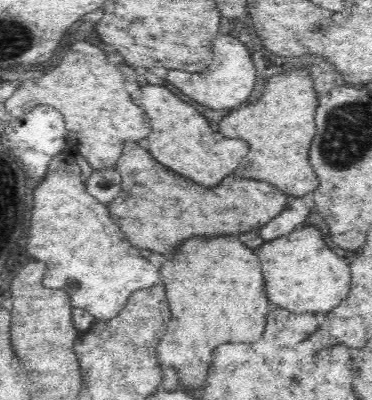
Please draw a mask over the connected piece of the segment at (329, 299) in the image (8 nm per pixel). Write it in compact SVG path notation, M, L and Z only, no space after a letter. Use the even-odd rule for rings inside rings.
M314 225L297 226L292 232L265 242L259 248L263 276L267 282L267 294L273 304L287 308L295 314L323 312L327 314L349 294L351 270L349 264L337 256L323 242L323 234Z

